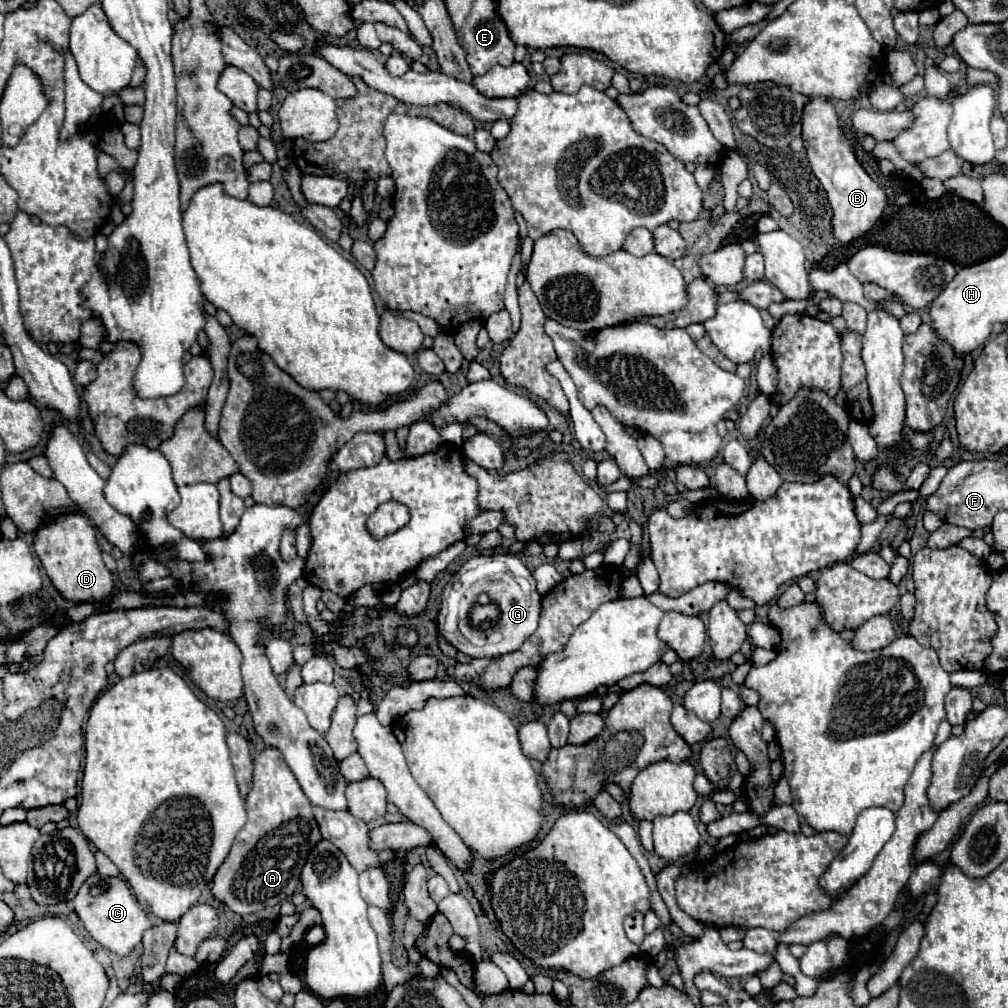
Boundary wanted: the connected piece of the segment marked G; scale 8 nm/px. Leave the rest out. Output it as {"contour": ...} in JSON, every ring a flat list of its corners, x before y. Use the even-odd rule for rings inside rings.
{"contour":[[492,554,492,556,474,556,470,558,458,572,456,580,462,582,462,576,470,570,476,570,480,566,492,566,490,576,476,580,468,584,468,590,464,592,464,598,460,600,460,618,458,618,458,630,456,632,444,632,444,626,438,624,438,630,442,636,454,644,460,652,472,656,472,658,496,658,508,652,518,650,522,642,536,630,538,626,538,614,540,614,540,602,542,596,536,592,536,582,532,578,532,572,526,568,526,564,520,560,518,554],[524,580,524,588,520,584],[486,594,490,604,494,606,496,614,486,620,474,620,472,608,478,604,478,596],[442,626,442,628,440,628]]}

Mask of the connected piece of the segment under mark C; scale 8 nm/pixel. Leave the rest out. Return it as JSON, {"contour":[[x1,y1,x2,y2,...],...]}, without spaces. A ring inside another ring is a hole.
{"contour":[[94,874,86,878,86,882,82,884,74,898,74,910,82,920,86,932,100,946,112,950,118,956,128,956,142,942,142,934,148,928,152,928,152,922,138,904,138,898,134,898,134,892,130,890,128,882,122,880,120,876,104,878,100,874]]}

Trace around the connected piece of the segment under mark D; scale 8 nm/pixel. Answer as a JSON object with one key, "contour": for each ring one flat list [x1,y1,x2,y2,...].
{"contour":[[64,514,48,520,34,536,34,550,52,580,54,588,72,602,108,604,114,592,114,580,102,562,102,550,96,540,96,530,84,514]]}

